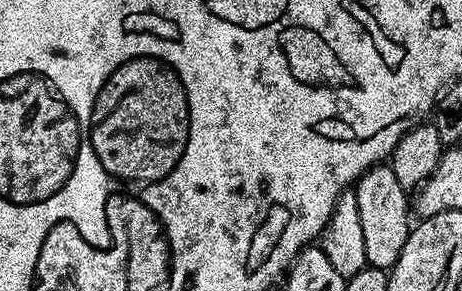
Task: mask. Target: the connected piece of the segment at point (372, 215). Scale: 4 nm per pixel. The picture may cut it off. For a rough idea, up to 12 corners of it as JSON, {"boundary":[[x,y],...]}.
{"boundary":[[391,164],[354,186],[366,259],[391,270],[410,232],[410,197]]}

